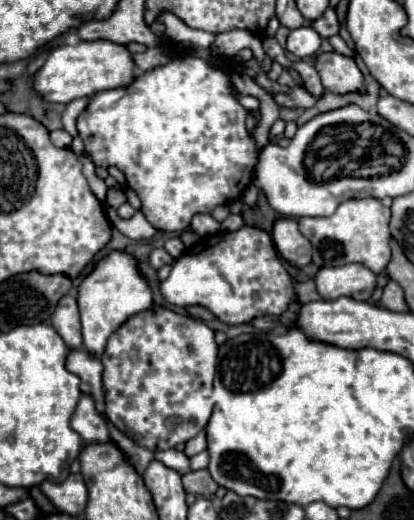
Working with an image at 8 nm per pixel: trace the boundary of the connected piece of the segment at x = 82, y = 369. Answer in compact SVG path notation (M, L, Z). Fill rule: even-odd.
M70 350L66 368L82 380L82 384L80 384L82 394L90 396L96 404L96 410L106 418L106 412L104 412L104 394L106 392L102 390L102 362L92 358L86 350Z

